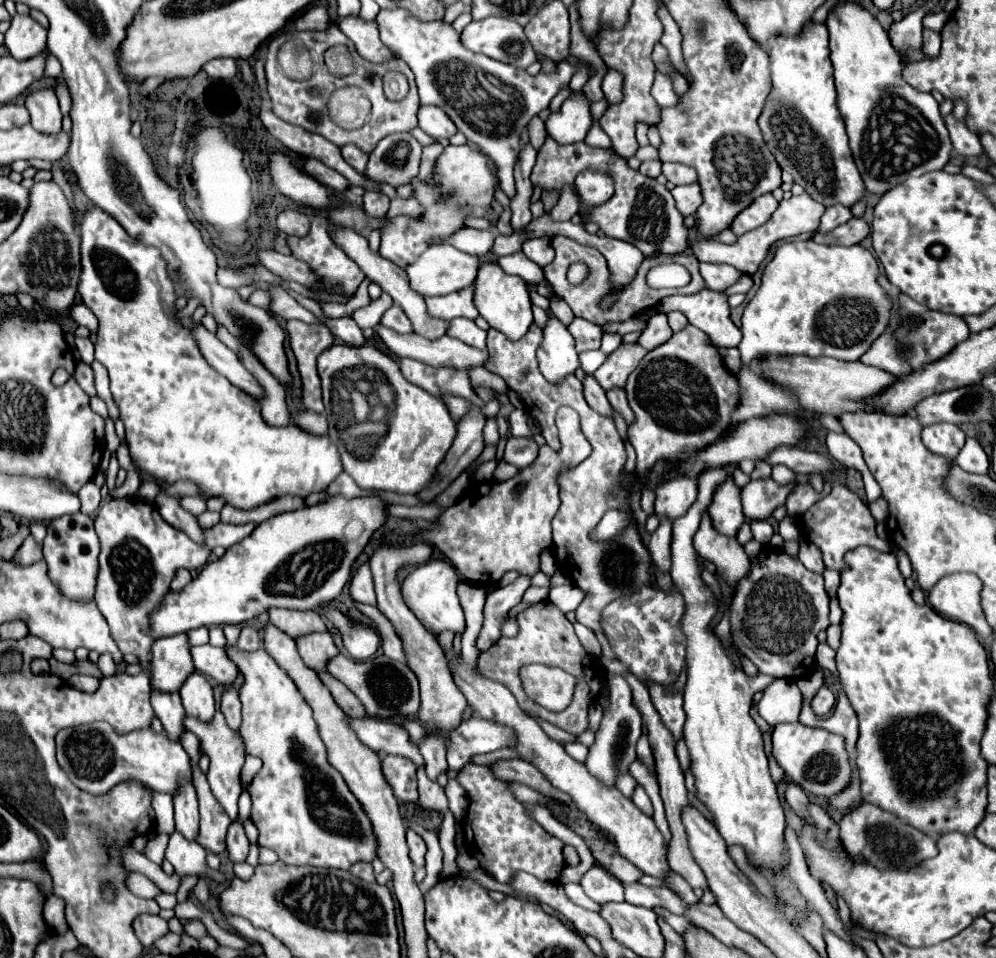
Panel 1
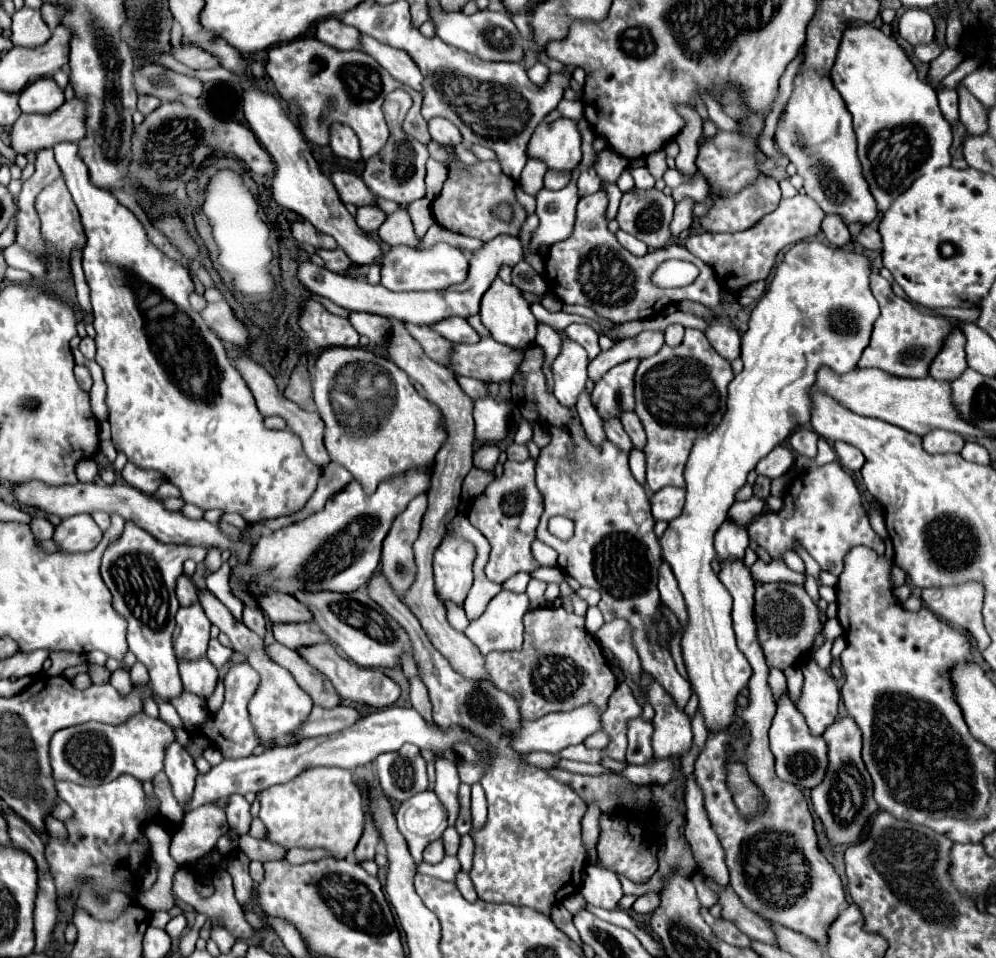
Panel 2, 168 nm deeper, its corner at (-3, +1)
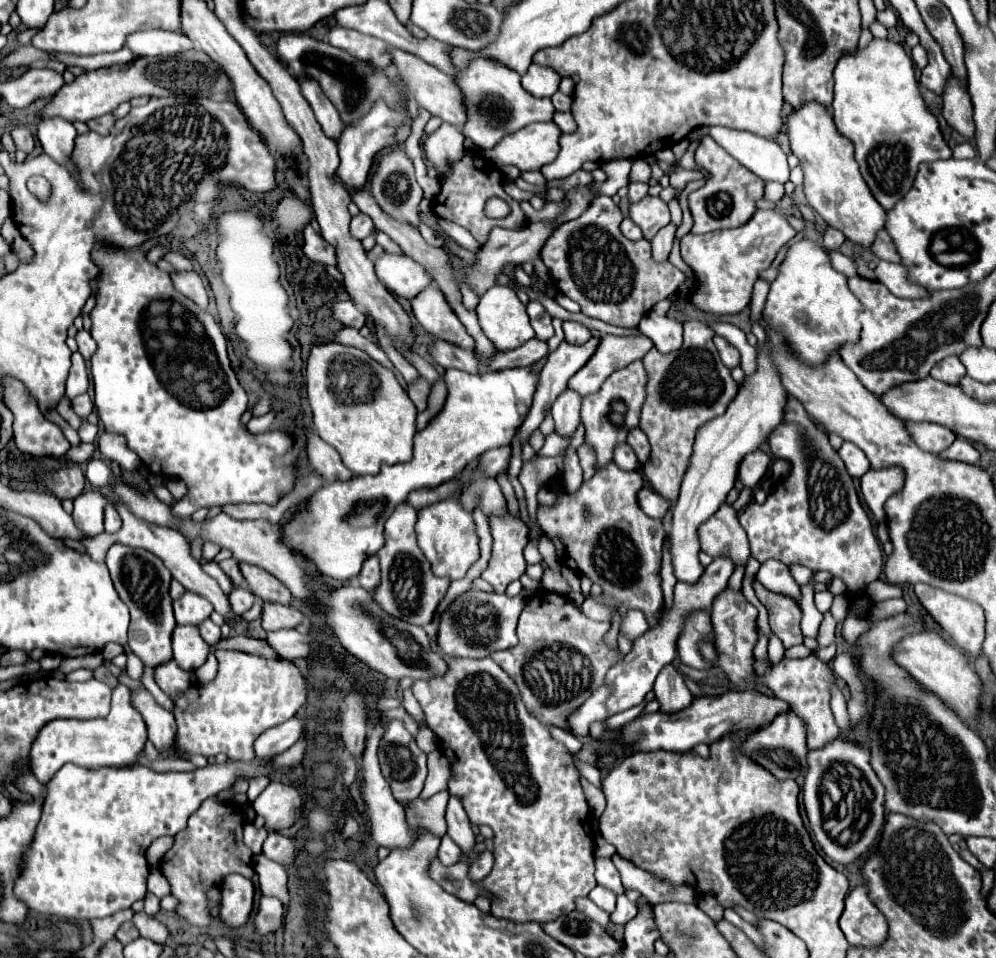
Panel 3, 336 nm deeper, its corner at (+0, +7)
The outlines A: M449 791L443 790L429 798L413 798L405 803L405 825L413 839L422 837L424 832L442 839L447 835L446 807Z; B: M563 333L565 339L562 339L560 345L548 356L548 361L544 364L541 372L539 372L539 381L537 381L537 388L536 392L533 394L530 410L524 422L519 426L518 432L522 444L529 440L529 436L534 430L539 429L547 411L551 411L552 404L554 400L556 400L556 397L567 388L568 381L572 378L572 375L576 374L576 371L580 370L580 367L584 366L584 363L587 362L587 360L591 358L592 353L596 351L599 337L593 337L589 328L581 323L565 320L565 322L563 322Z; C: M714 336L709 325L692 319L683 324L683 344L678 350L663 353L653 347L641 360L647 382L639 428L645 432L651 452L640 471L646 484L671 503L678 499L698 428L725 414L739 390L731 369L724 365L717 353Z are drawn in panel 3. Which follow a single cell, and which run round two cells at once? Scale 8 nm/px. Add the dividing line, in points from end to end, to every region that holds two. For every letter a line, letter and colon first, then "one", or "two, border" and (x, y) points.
A: one
B: two, border (592, 336), (588, 341), (581, 344), (569, 343), (564, 339)
C: one

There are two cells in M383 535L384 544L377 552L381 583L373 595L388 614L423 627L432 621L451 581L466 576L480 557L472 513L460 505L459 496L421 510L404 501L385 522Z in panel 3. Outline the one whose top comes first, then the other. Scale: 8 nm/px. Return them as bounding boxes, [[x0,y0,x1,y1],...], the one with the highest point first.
[[415,496,480,581],[373,502,451,627]]

